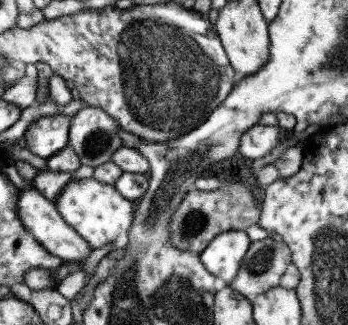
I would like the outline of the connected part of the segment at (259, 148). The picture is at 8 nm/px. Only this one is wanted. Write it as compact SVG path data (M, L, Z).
M252 125L248 132L245 132L239 138L239 153L242 157L248 159L260 159L264 155L268 155L268 152L272 147L278 143L278 126L277 125Z

